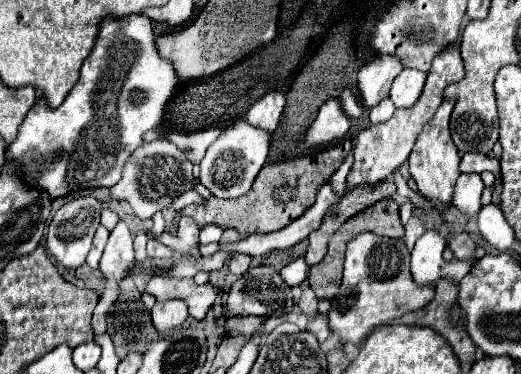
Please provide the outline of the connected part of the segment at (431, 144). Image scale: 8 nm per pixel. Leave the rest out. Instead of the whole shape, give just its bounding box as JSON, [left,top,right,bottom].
[410,101,460,205]

